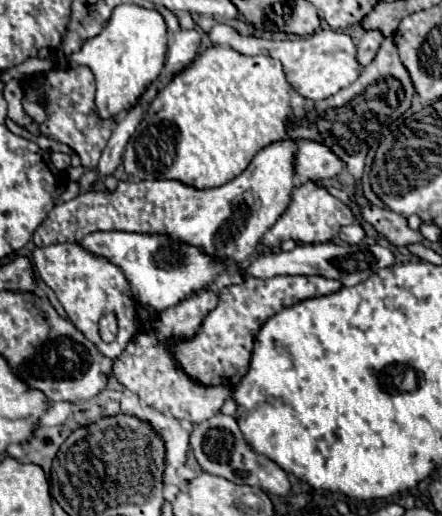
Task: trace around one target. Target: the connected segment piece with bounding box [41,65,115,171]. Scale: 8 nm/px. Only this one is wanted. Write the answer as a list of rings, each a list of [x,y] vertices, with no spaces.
[[[77,65],[69,71],[49,71],[43,89],[43,99],[47,101],[45,111],[49,119],[41,125],[41,133],[77,151],[83,167],[91,171],[97,169],[97,159],[101,157],[101,151],[109,141],[111,127],[115,125],[115,121],[103,121],[97,115],[97,107],[93,107],[93,73],[89,71],[89,67]]]

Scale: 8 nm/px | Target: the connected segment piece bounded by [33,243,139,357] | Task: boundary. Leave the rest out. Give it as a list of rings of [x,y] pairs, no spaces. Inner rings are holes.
[[[57,243],[49,247],[39,247],[33,253],[33,263],[43,281],[55,291],[59,303],[63,305],[69,321],[93,343],[97,343],[99,351],[107,357],[117,357],[123,353],[125,345],[139,331],[137,325],[137,301],[129,295],[129,285],[125,283],[125,275],[113,267],[107,259],[97,259],[89,255],[79,243]],[[115,313],[119,319],[119,333],[115,341],[105,343],[99,337],[97,323],[103,315]]]

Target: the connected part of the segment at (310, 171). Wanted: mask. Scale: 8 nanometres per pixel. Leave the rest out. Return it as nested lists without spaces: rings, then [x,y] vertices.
[[[305,141],[297,145],[297,151],[293,155],[293,167],[297,177],[319,181],[337,177],[345,165],[327,147],[321,147],[321,143]]]

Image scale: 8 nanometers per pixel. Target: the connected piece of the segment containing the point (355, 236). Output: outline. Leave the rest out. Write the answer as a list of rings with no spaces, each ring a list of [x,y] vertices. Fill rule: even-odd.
[[[353,223],[353,225],[343,227],[343,229],[339,231],[339,237],[341,237],[341,241],[355,245],[355,243],[359,243],[359,241],[365,237],[365,231],[363,231],[363,227],[361,227],[359,223]]]

